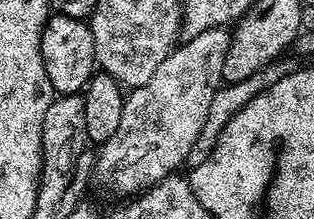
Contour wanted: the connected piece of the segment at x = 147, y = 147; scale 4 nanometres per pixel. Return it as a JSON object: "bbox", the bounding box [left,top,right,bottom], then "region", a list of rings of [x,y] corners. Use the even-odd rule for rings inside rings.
{"bbox":[94,27,231,194],"region":[[[220,27],[204,30],[191,40],[184,40],[168,54],[168,58],[164,58],[164,62],[160,62],[160,66],[156,66],[156,74],[152,74],[152,78],[148,78],[144,86],[129,89],[125,93],[124,115],[120,118],[120,127],[116,134],[112,134],[112,138],[108,138],[108,142],[97,149],[98,161],[94,168],[104,187],[111,188],[114,192],[141,194],[179,171],[178,167],[189,158],[194,143],[202,136],[202,127],[210,116],[210,107],[214,104],[218,87],[223,87],[222,71],[224,58],[230,49],[230,37],[231,33],[225,27]]]}

